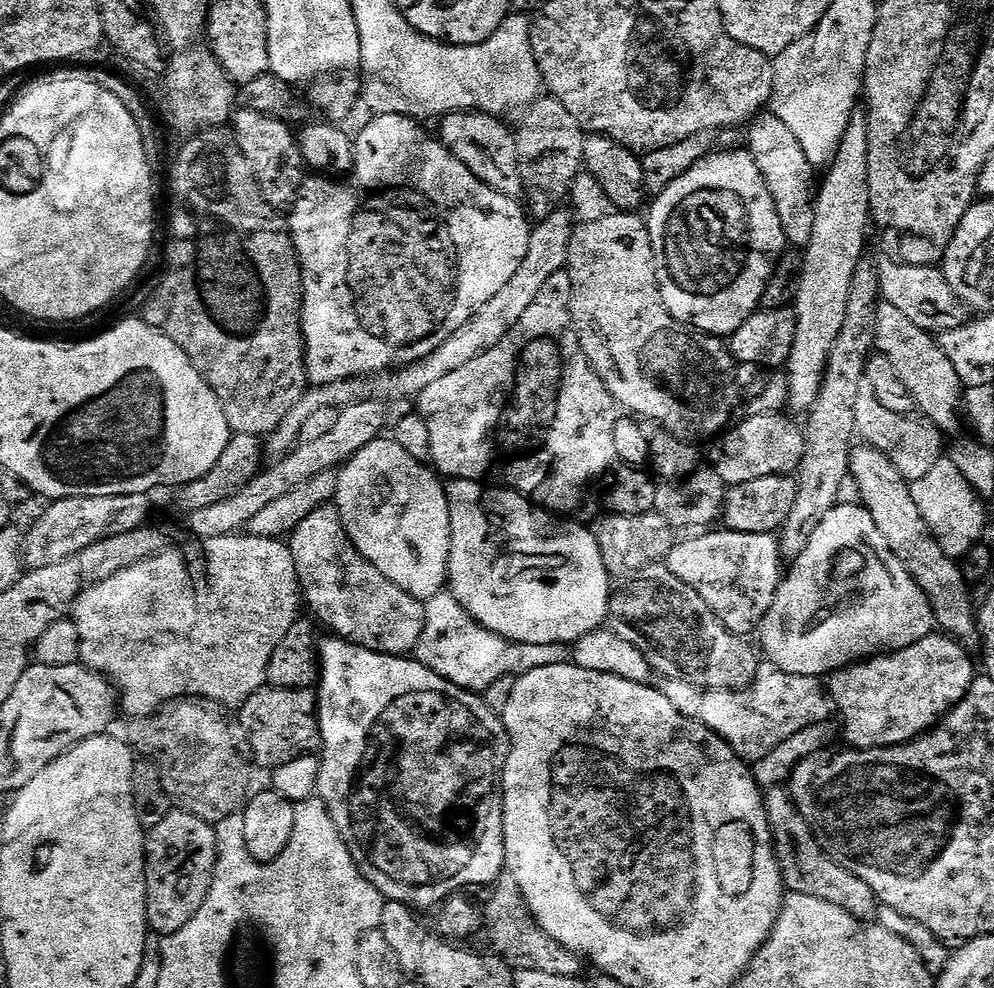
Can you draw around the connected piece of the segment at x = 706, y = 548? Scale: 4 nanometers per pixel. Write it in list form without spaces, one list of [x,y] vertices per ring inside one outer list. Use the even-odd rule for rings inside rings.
[[[708,530],[704,533],[705,536],[692,536],[689,540],[677,539],[668,555],[666,557],[666,563],[670,571],[674,574],[678,574],[678,578],[682,578],[682,582],[686,582],[686,586],[694,586],[694,590],[698,590],[698,594],[702,594],[702,602],[706,602],[706,606],[710,606],[710,610],[714,610],[714,614],[729,628],[730,631],[737,634],[748,634],[748,631],[755,629],[759,625],[760,620],[764,617],[764,614],[768,607],[772,605],[772,598],[776,593],[777,586],[780,585],[782,579],[782,557],[780,555],[780,541],[771,532],[733,532],[731,530],[723,530],[724,532],[710,532],[714,530]]]

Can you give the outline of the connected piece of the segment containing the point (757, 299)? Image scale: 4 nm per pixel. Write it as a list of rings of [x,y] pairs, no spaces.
[[[741,150],[741,152],[716,152],[713,156],[712,153],[705,155],[704,159],[697,160],[692,167],[685,168],[680,175],[673,178],[653,200],[656,201],[653,202],[652,209],[646,212],[646,223],[656,263],[656,285],[660,288],[664,304],[674,318],[678,318],[682,323],[689,324],[700,332],[708,332],[711,336],[721,338],[731,337],[732,333],[738,330],[738,326],[742,326],[744,319],[757,311],[764,297],[764,288],[768,284],[768,275],[772,273],[772,265],[786,248],[782,222],[778,218],[778,210],[774,210],[774,198],[770,198],[770,190],[751,152]]]

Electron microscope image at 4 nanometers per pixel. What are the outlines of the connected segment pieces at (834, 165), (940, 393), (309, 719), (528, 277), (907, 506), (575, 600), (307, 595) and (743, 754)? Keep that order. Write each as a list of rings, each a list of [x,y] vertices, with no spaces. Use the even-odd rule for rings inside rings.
[[[853,111],[840,138],[840,145],[818,184],[814,206],[814,230],[802,252],[800,285],[794,293],[796,333],[786,365],[788,404],[800,414],[807,413],[818,398],[828,351],[842,326],[848,287],[862,259],[864,235],[870,225],[868,193],[868,121],[865,113]]]
[[[881,303],[874,317],[874,344],[875,347],[880,347],[877,348],[879,355],[890,358],[890,363],[894,365],[894,370],[898,370],[902,382],[906,382],[906,390],[910,390],[919,415],[930,418],[930,422],[934,422],[934,426],[938,426],[945,434],[958,431],[960,420],[962,424],[962,385],[953,363],[940,348],[937,337],[933,333],[914,326],[914,322],[910,322],[910,318],[906,318],[906,314],[898,310],[898,306]]]
[[[261,686],[239,705],[238,723],[247,747],[268,766],[297,754],[308,754],[320,743],[316,721],[316,694],[312,688],[274,688]]]
[[[560,211],[549,212],[537,223],[540,224],[537,228],[535,225],[531,229],[532,237],[530,246],[526,250],[526,258],[522,258],[522,266],[518,266],[514,278],[510,278],[510,282],[506,282],[506,286],[502,286],[502,290],[498,290],[498,294],[494,294],[494,298],[487,300],[461,328],[449,331],[445,335],[448,337],[425,360],[416,360],[413,364],[406,365],[405,368],[397,367],[395,370],[385,370],[366,376],[350,376],[347,380],[309,387],[305,391],[304,397],[290,410],[290,414],[286,414],[282,423],[268,433],[266,437],[267,455],[269,452],[269,457],[279,458],[285,452],[295,448],[302,426],[319,408],[339,410],[354,402],[366,402],[367,400],[385,402],[384,400],[404,400],[407,396],[419,397],[420,391],[426,386],[430,386],[430,382],[442,378],[442,374],[446,374],[450,370],[456,370],[458,366],[472,360],[477,353],[496,344],[512,327],[515,320],[524,313],[526,306],[530,306],[530,302],[534,300],[538,290],[546,282],[546,278],[550,278],[550,274],[561,271],[568,263],[568,243],[572,237],[573,221],[567,211],[564,211],[565,213]]]
[[[861,443],[859,447],[849,451],[848,475],[851,483],[856,483],[860,491],[859,503],[870,514],[870,518],[874,518],[874,526],[878,526],[878,531],[882,533],[879,543],[888,547],[890,555],[906,566],[916,585],[924,591],[936,615],[937,625],[957,641],[968,642],[971,636],[973,639],[977,635],[974,600],[972,604],[968,597],[970,585],[960,572],[959,563],[942,550],[926,518],[922,518],[918,502],[914,502],[909,481],[904,480],[898,470],[894,470],[894,462],[866,443]]]
[[[448,480],[448,481],[447,481],[447,484],[446,484],[446,491],[447,491],[447,493],[448,493],[448,505],[449,505],[449,506],[450,506],[450,550],[449,550],[449,551],[448,551],[448,574],[447,574],[447,577],[446,577],[446,580],[447,580],[447,583],[448,583],[448,584],[449,584],[449,585],[450,585],[450,592],[451,592],[451,594],[453,594],[453,596],[455,596],[455,597],[456,597],[456,600],[457,600],[457,601],[458,601],[458,602],[459,602],[459,603],[460,603],[460,604],[461,604],[461,605],[462,605],[462,607],[464,607],[464,608],[465,608],[465,610],[466,610],[466,611],[467,611],[467,612],[468,612],[468,613],[469,613],[469,615],[471,615],[471,616],[472,616],[472,617],[473,617],[473,619],[475,619],[475,620],[476,620],[476,621],[477,621],[477,623],[479,623],[479,624],[480,624],[480,625],[481,625],[481,626],[482,626],[482,627],[484,627],[484,628],[488,628],[488,629],[489,629],[489,631],[491,631],[491,632],[496,632],[496,633],[497,633],[497,634],[498,634],[498,635],[500,635],[500,636],[504,636],[504,637],[505,637],[505,639],[507,639],[507,640],[514,640],[514,641],[516,641],[516,642],[518,642],[518,643],[554,643],[554,644],[563,644],[563,643],[565,643],[565,642],[575,642],[575,641],[577,641],[577,640],[579,640],[579,639],[580,639],[580,637],[582,637],[582,636],[585,636],[585,634],[586,634],[586,633],[587,633],[587,632],[593,632],[593,631],[595,631],[595,630],[596,630],[596,629],[599,629],[599,628],[600,628],[600,627],[601,627],[601,625],[603,625],[603,624],[600,624],[600,623],[602,623],[602,622],[603,622],[603,620],[606,620],[606,617],[607,617],[607,616],[608,616],[608,589],[609,589],[609,587],[610,587],[610,574],[609,574],[609,572],[608,572],[608,571],[607,571],[607,570],[606,570],[606,566],[605,566],[605,565],[604,565],[604,563],[603,563],[603,562],[602,562],[602,554],[601,554],[601,553],[600,553],[600,551],[599,551],[599,550],[598,550],[598,542],[597,542],[597,541],[596,541],[596,538],[595,538],[595,536],[593,536],[593,535],[592,535],[592,533],[591,533],[591,531],[589,531],[589,529],[588,529],[588,528],[587,528],[587,527],[585,527],[585,528],[583,528],[583,526],[582,526],[582,525],[580,525],[580,524],[576,524],[576,523],[580,523],[580,522],[573,522],[573,521],[572,521],[572,520],[571,520],[571,519],[568,519],[568,518],[561,518],[561,517],[560,517],[560,516],[559,516],[559,515],[556,515],[556,514],[553,514],[553,513],[551,513],[551,512],[549,512],[549,511],[547,511],[547,510],[545,510],[545,509],[543,509],[543,508],[541,508],[541,507],[539,507],[539,506],[537,506],[537,505],[535,505],[535,504],[533,504],[533,503],[532,503],[532,501],[531,501],[531,500],[529,500],[529,499],[528,499],[528,497],[527,497],[527,496],[522,496],[522,495],[520,495],[520,493],[518,493],[518,492],[513,492],[513,491],[511,491],[511,490],[509,490],[509,489],[507,489],[507,488],[505,488],[505,487],[503,487],[503,486],[485,486],[485,485],[484,485],[484,484],[483,484],[483,483],[480,483],[480,482],[477,482],[477,481],[474,481],[474,480]]]
[[[326,503],[306,514],[306,518],[302,518],[302,522],[290,533],[290,547],[303,603],[312,607],[311,615],[317,621],[320,619],[332,631],[329,633],[335,634],[339,639],[348,640],[359,648],[380,652],[384,656],[407,657],[415,649],[419,635],[422,634],[423,603],[406,594],[406,590],[394,586],[394,582],[390,582],[386,574],[378,571],[378,566],[370,566],[370,562],[366,562],[366,558],[352,545],[352,540],[346,534],[335,503]]]
[[[767,662],[757,663],[754,679],[739,690],[706,689],[685,680],[665,679],[663,683],[662,691],[666,698],[670,698],[670,702],[674,702],[674,706],[686,714],[686,718],[702,722],[711,732],[721,736],[745,762],[753,762],[759,756],[760,759],[767,757],[781,740],[811,724],[825,723],[828,715],[834,712],[825,685],[817,677],[790,674]]]

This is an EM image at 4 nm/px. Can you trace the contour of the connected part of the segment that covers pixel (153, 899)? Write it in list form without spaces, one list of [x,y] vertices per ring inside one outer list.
[[[165,811],[159,817],[161,820],[152,829],[147,829],[144,838],[148,926],[161,937],[182,930],[182,926],[198,914],[212,884],[212,873],[216,870],[215,827],[193,812],[175,811]]]

